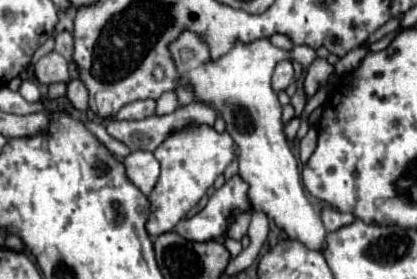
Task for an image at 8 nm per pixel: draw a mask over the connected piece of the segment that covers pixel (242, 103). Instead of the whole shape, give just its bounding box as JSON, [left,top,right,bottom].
[176,29,326,251]

